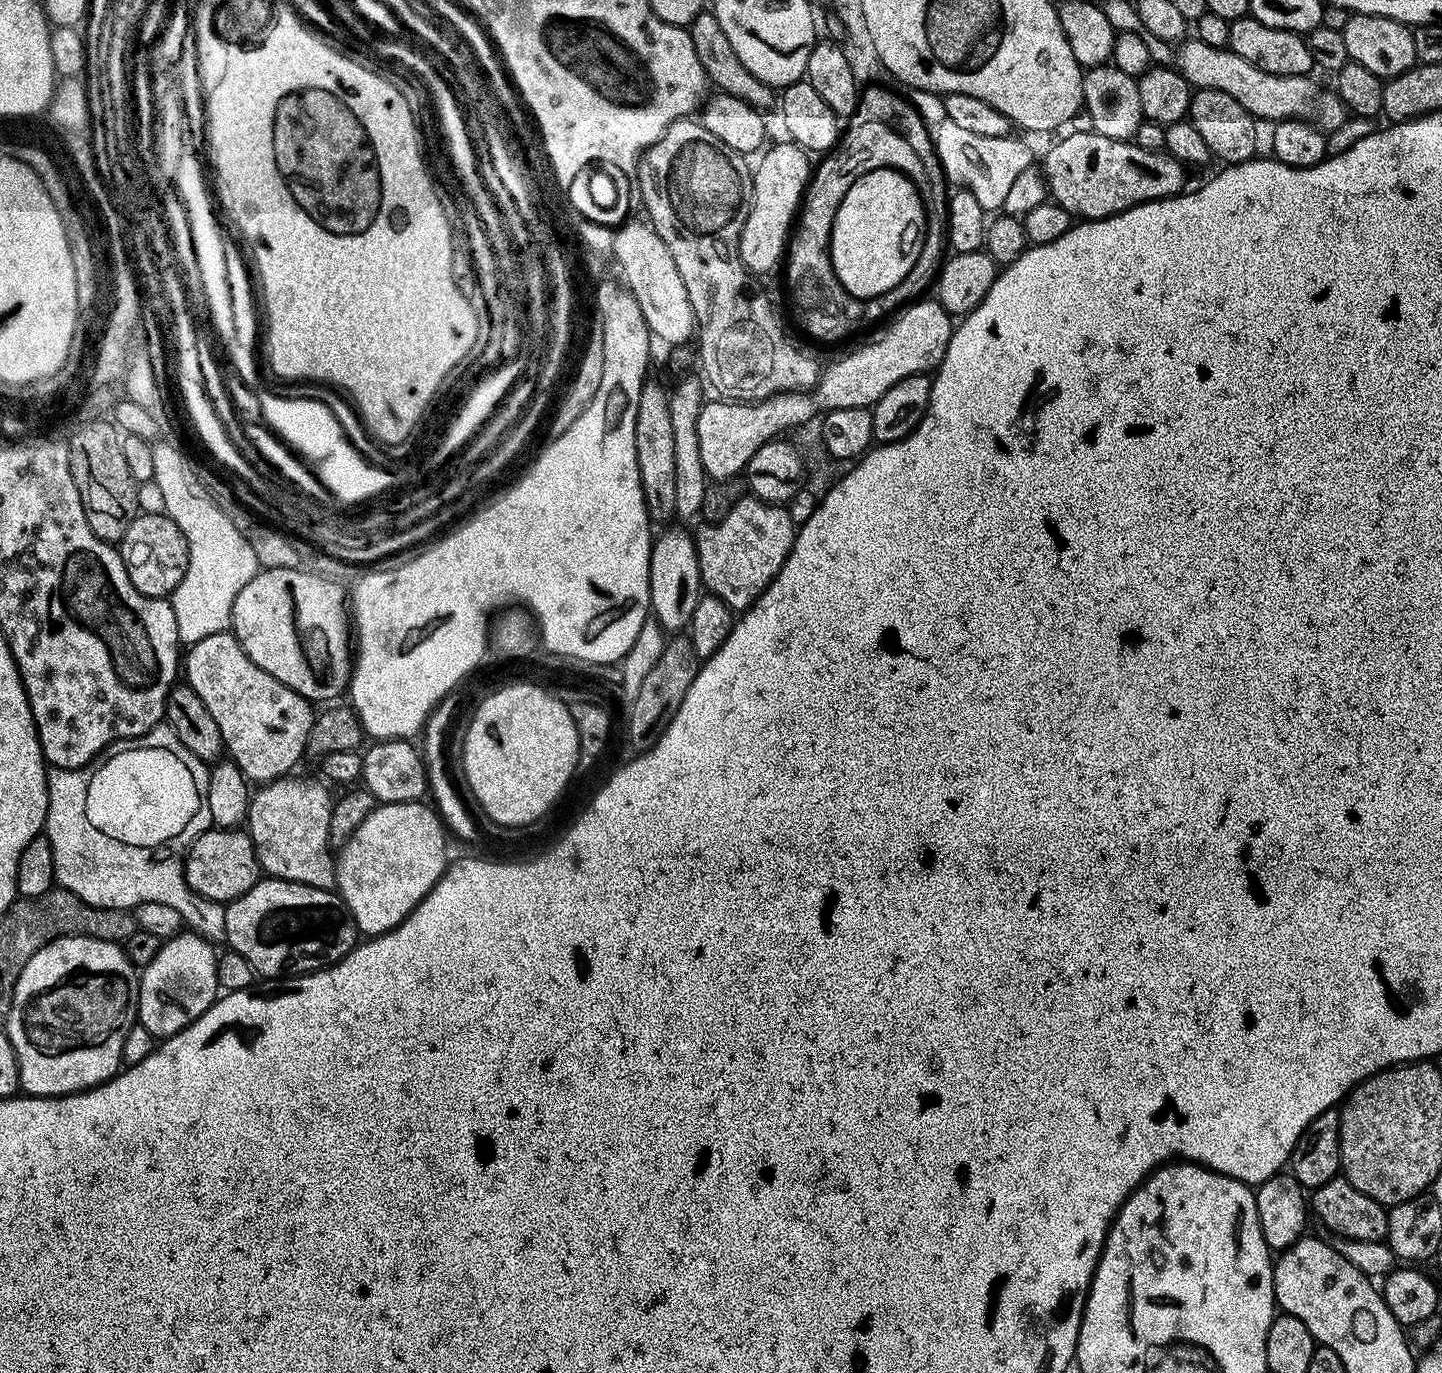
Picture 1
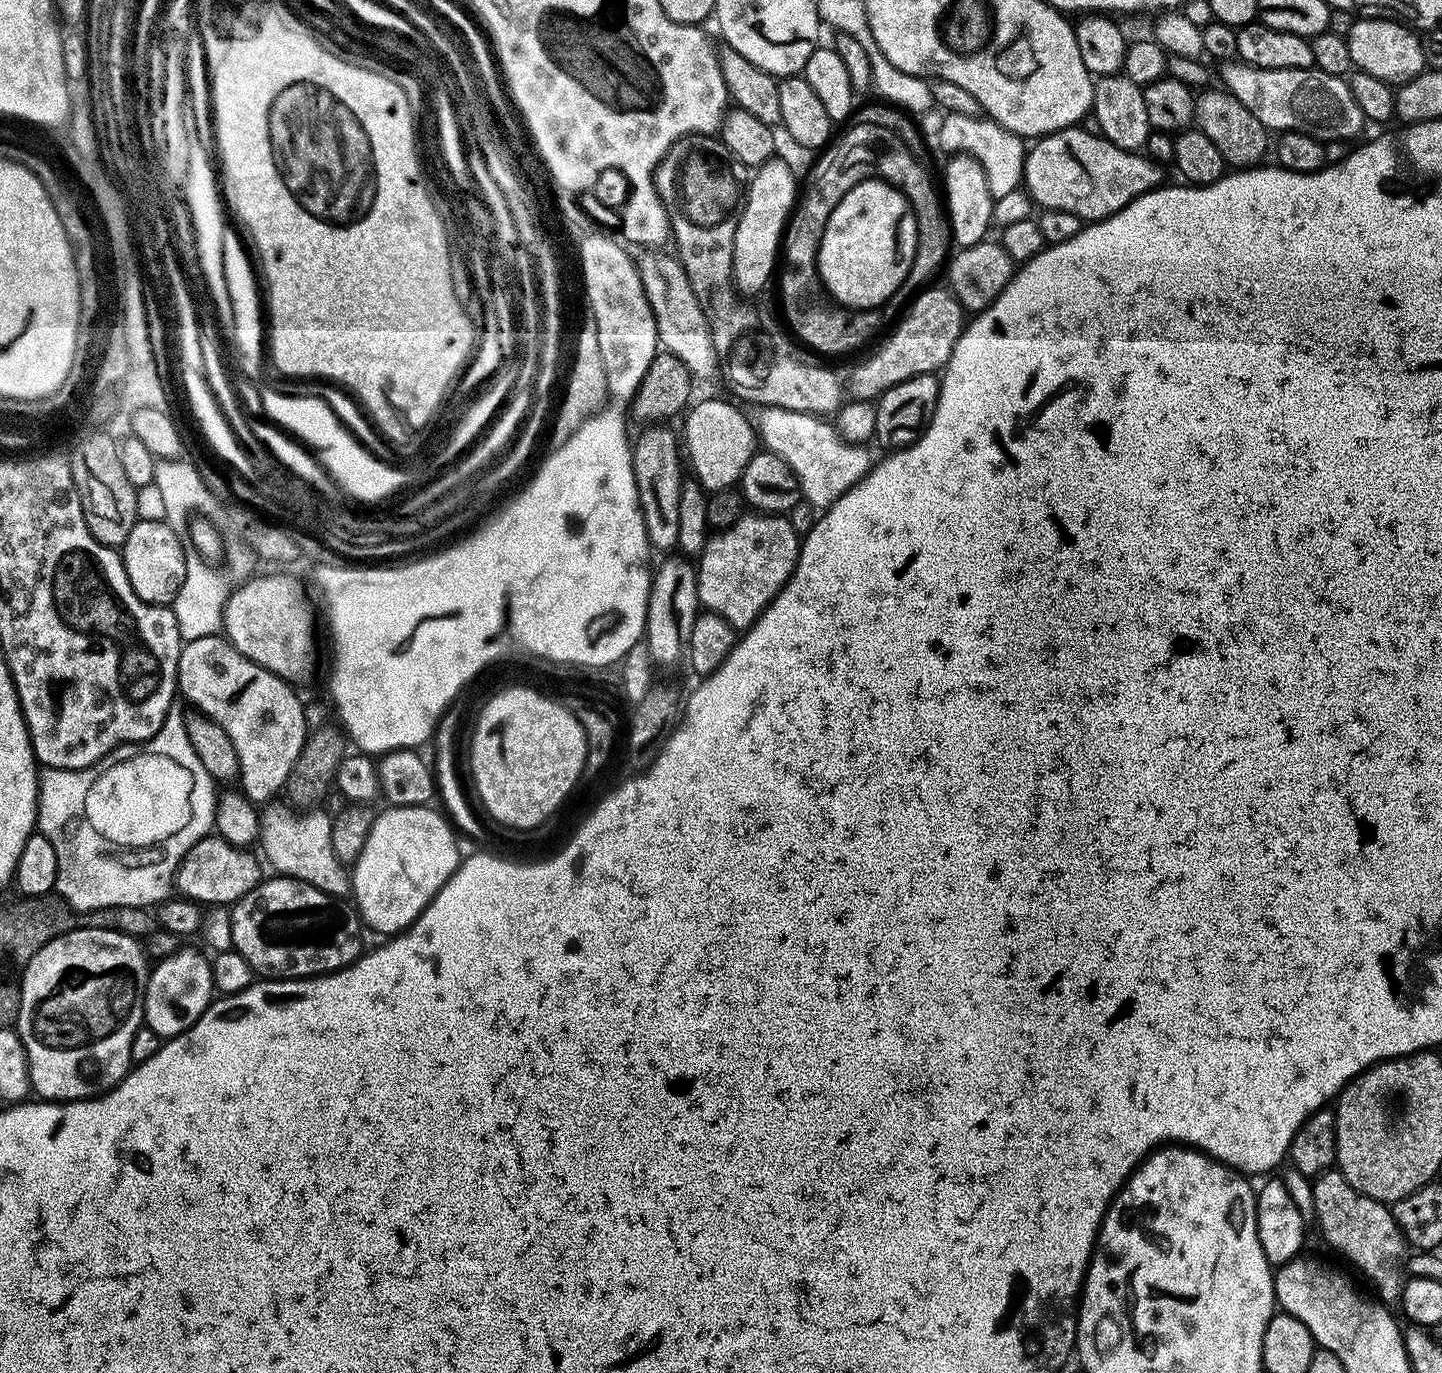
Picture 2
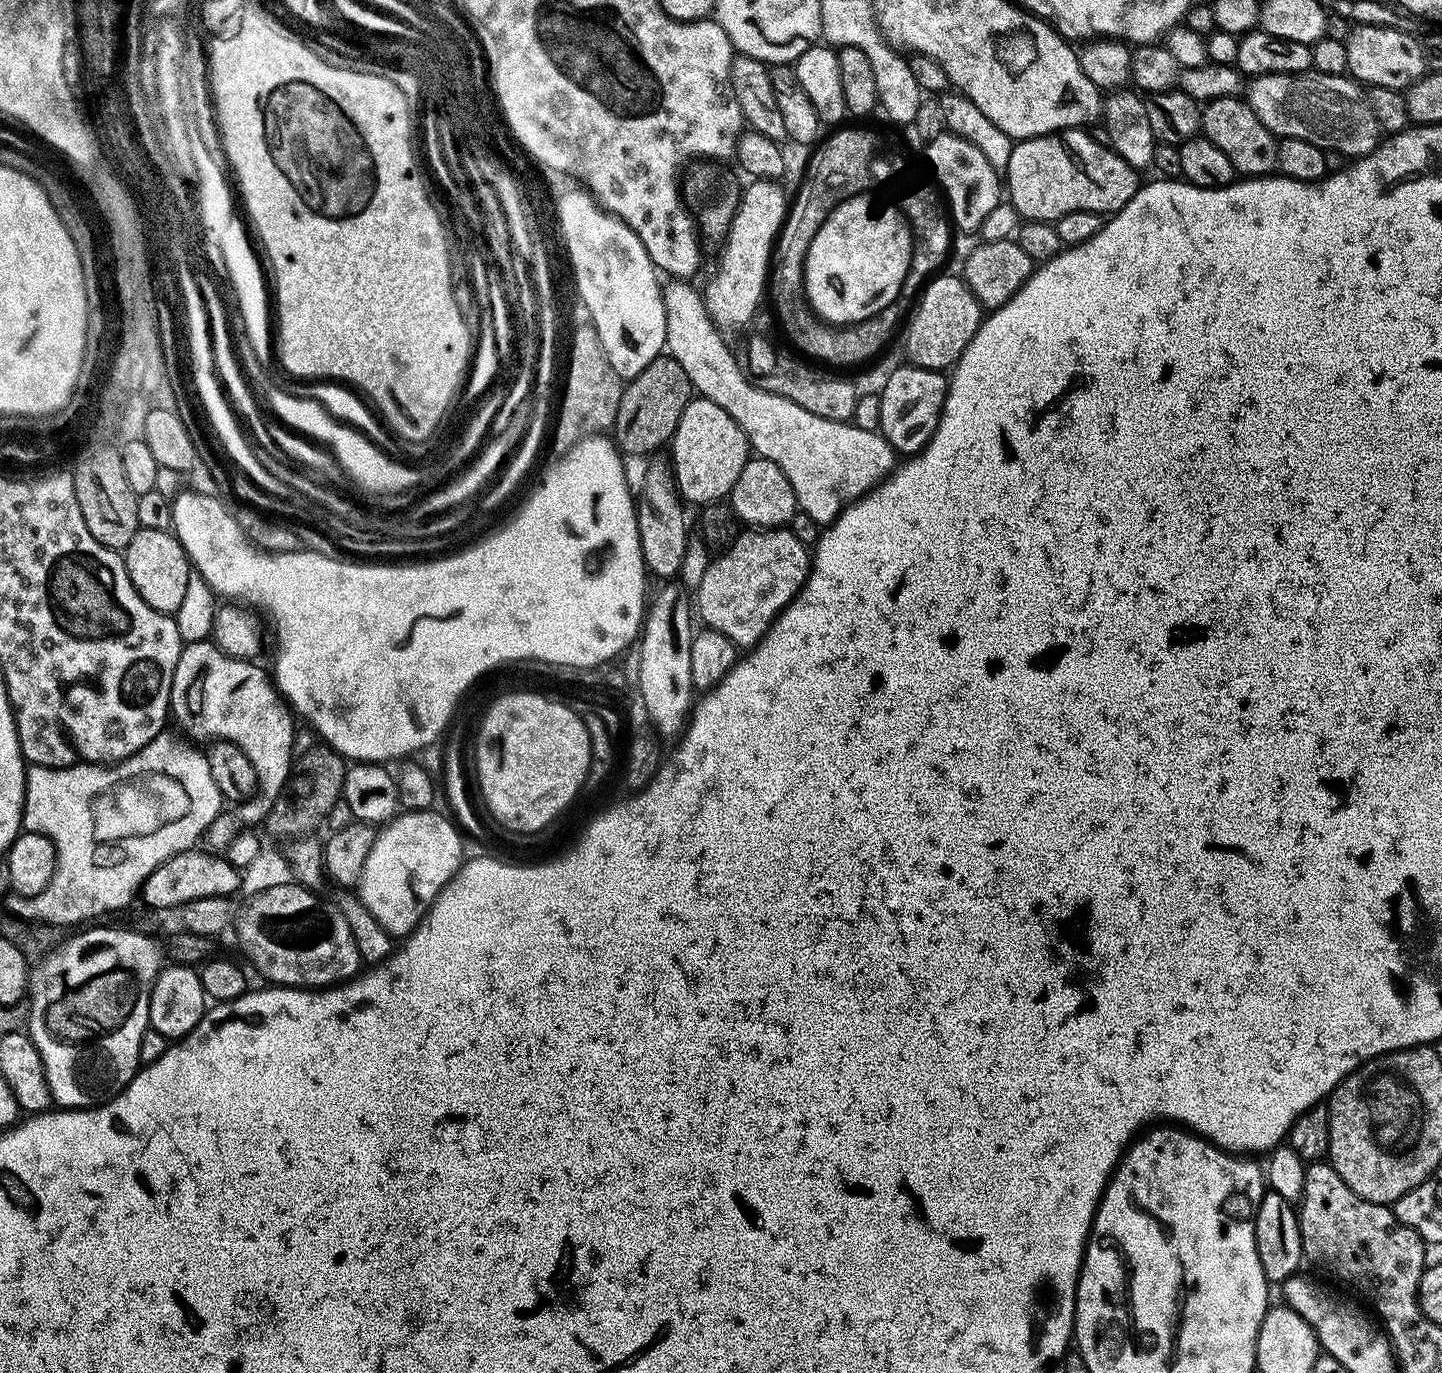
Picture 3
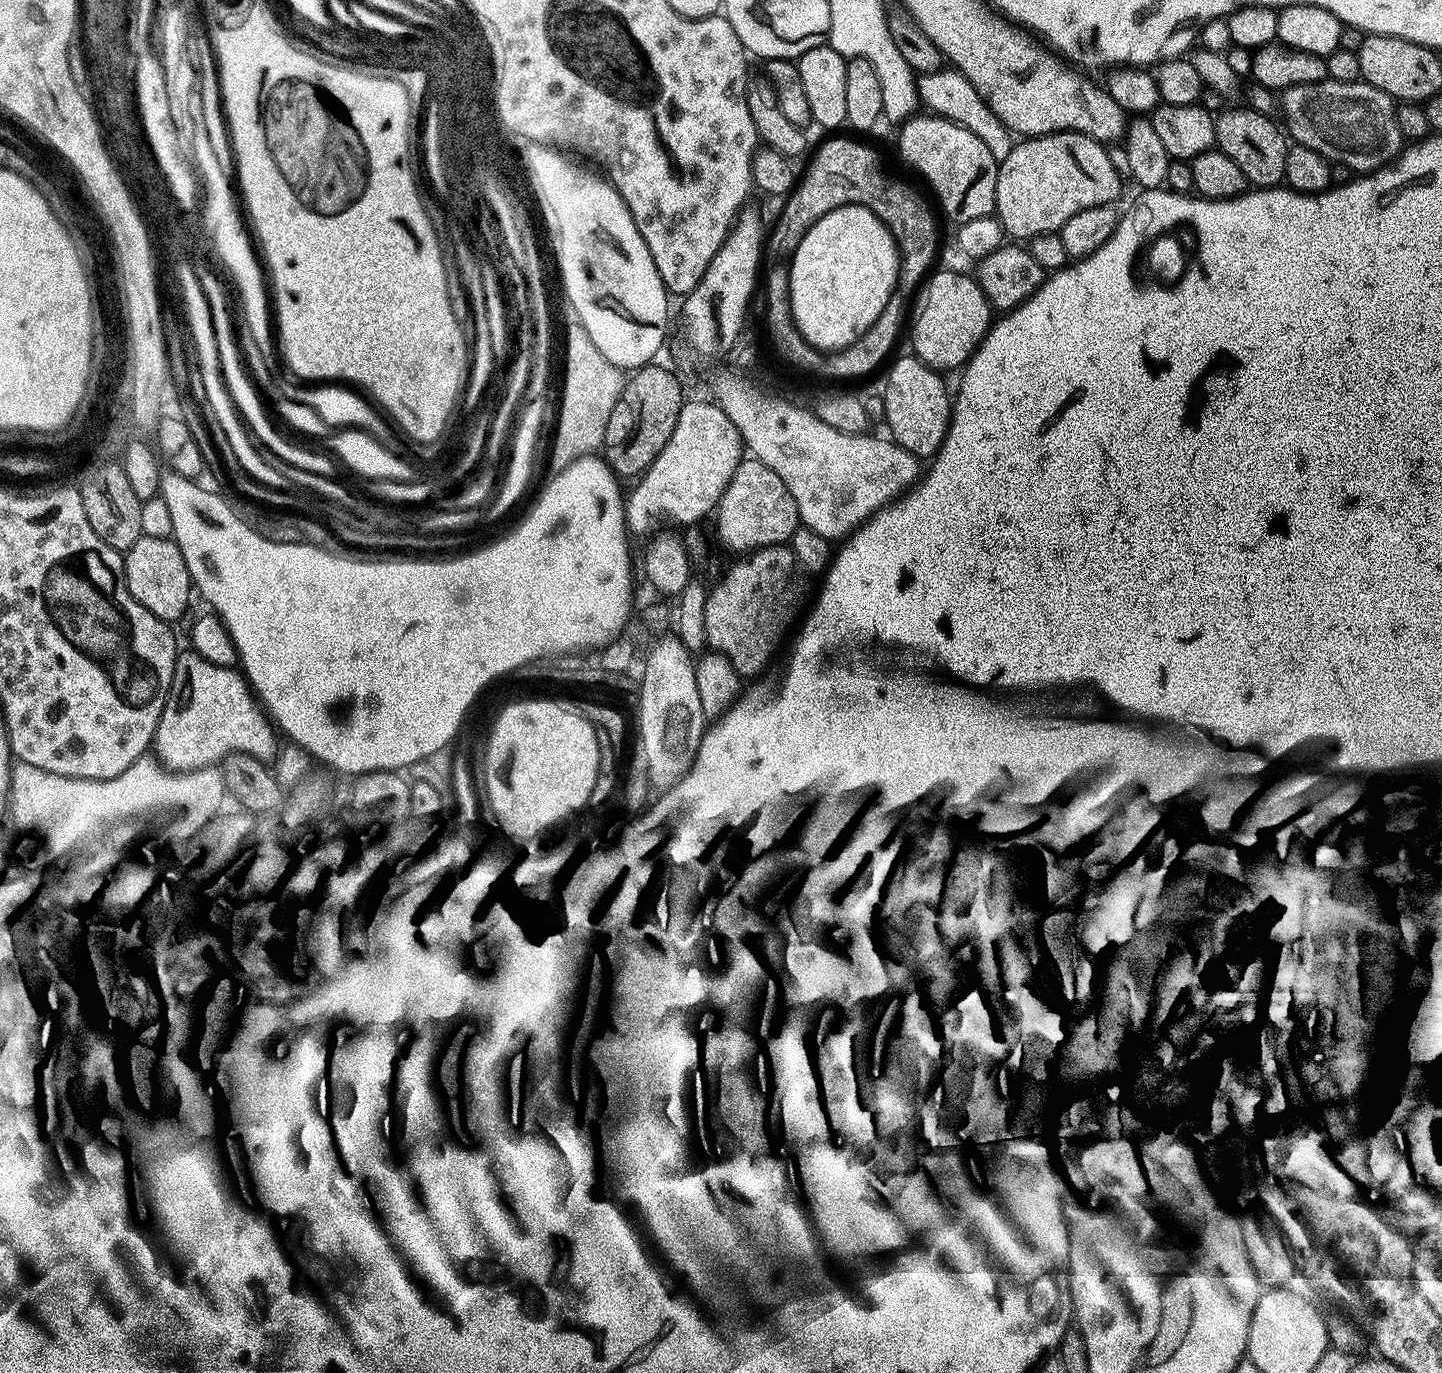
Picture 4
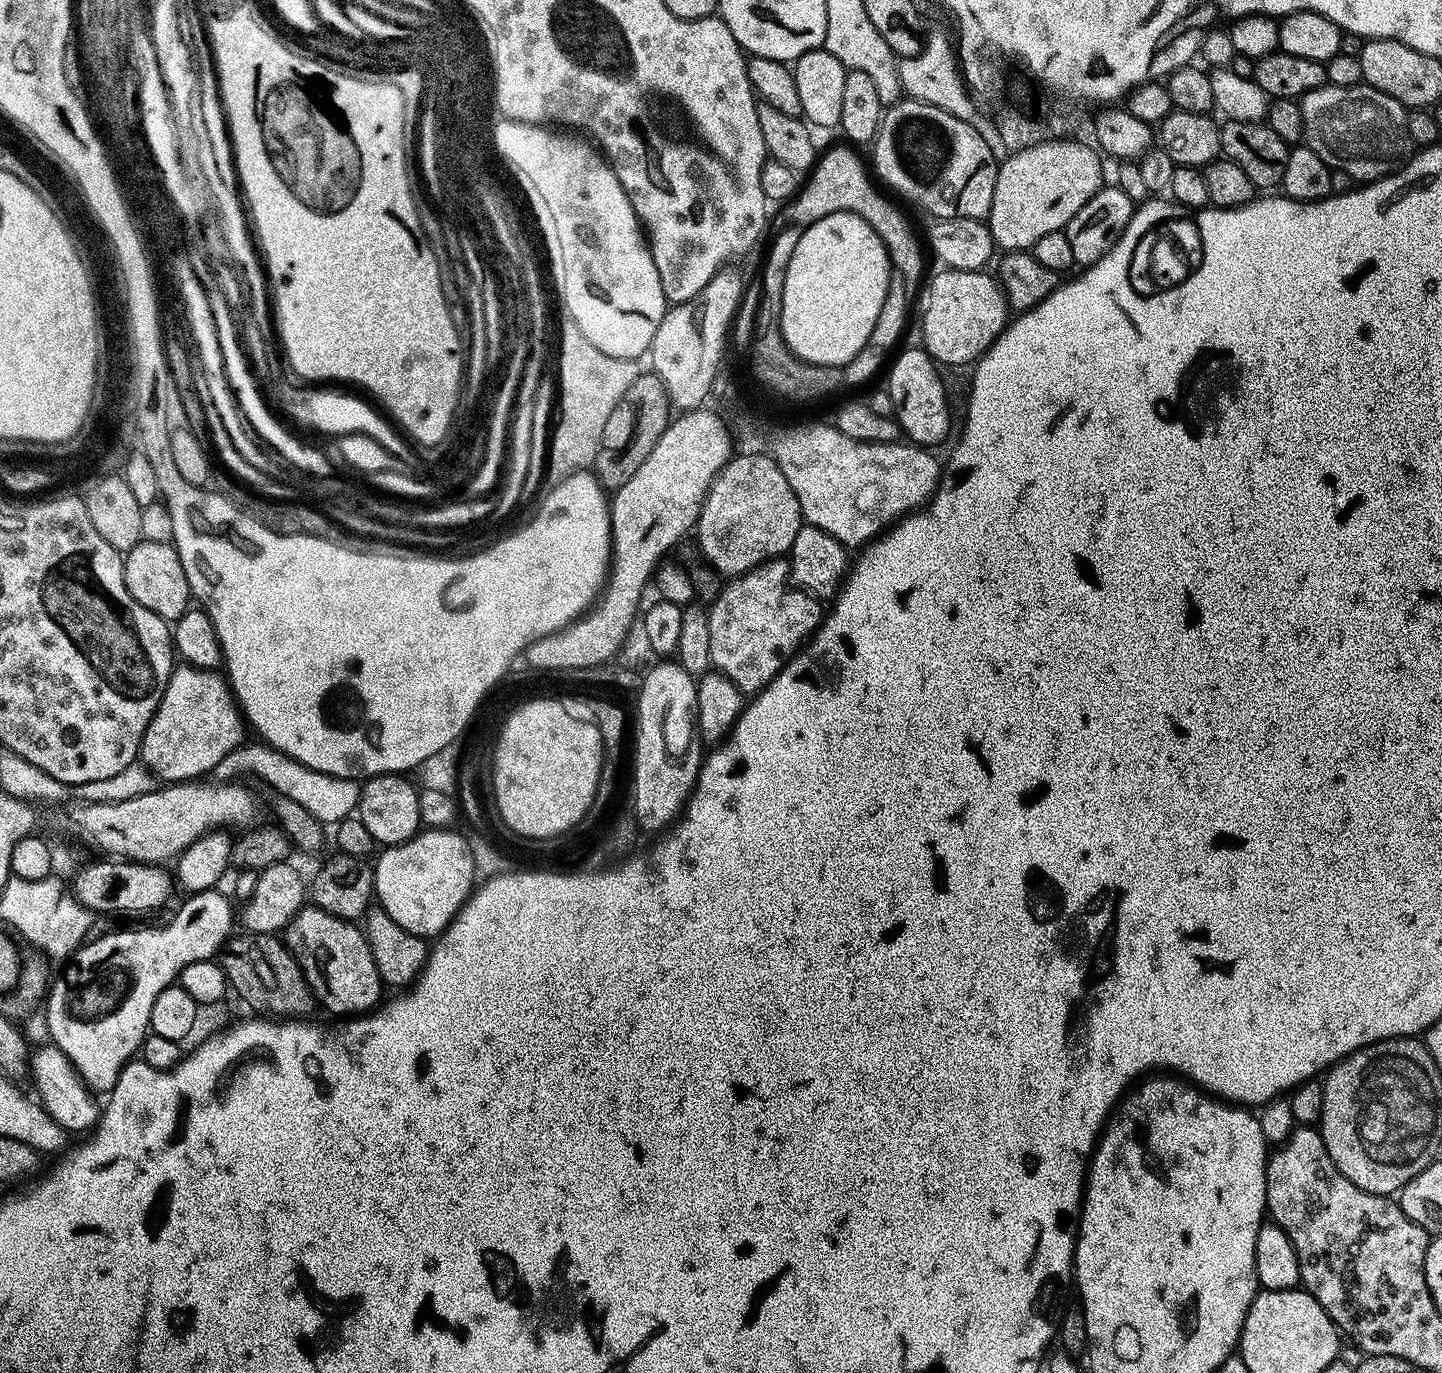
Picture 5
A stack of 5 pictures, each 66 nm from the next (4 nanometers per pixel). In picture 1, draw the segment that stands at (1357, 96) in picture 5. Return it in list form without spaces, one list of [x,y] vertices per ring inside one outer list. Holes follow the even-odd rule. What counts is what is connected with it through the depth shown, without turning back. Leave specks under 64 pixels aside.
[[[1197,38],[1185,39],[1182,47],[1184,49],[1180,48],[1178,52],[1178,68],[1189,84],[1197,89],[1213,88],[1230,94],[1253,118],[1271,122],[1304,120],[1331,134],[1343,126],[1350,116],[1344,101],[1340,99],[1339,91],[1315,84],[1311,75],[1277,76],[1274,72],[1262,70],[1227,47],[1215,48]]]

